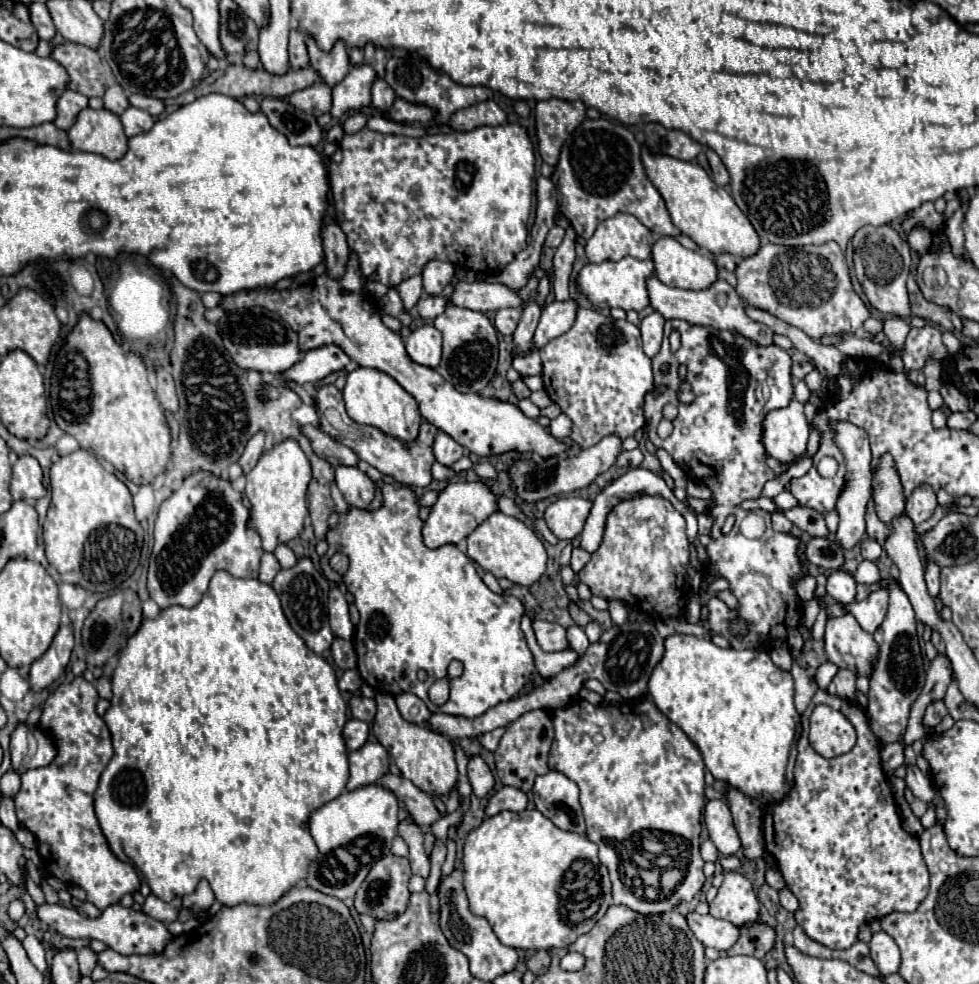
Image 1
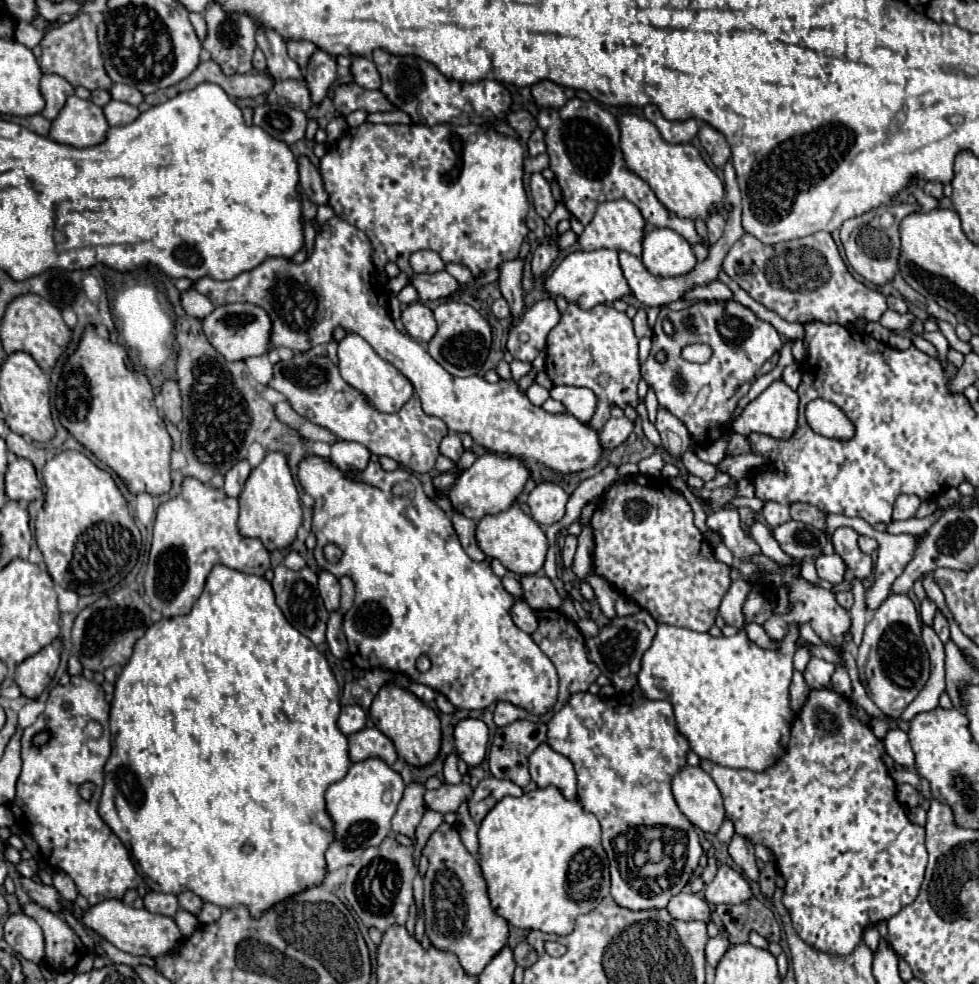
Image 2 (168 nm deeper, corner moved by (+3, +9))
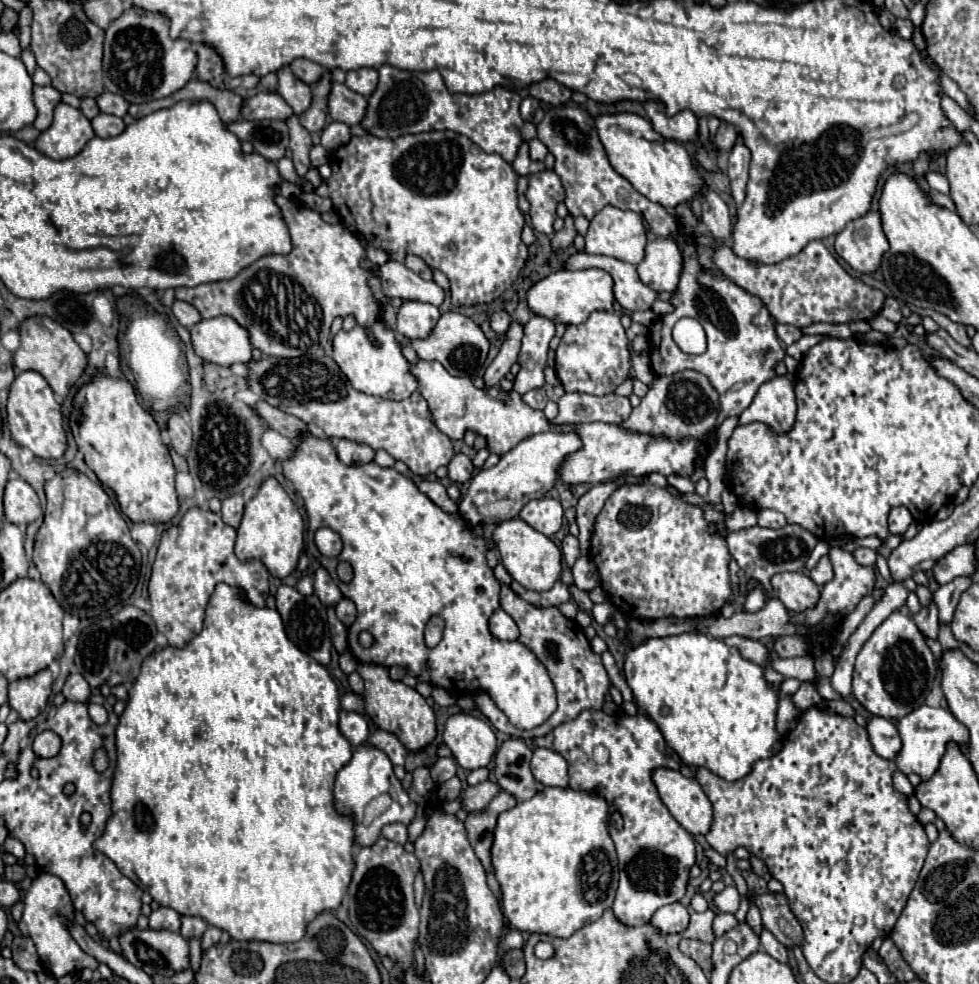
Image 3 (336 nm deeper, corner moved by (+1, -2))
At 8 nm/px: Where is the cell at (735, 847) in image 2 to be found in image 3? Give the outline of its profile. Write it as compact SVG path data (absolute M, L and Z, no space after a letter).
M764 893L756 901L762 923L772 931L772 935L784 945L784 947L800 947L804 941L804 933L800 927L800 921L790 911L788 899L784 893Z

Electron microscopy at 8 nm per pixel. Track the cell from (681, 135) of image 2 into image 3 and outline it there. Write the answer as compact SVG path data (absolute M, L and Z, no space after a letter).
M646 101L644 103L646 115L650 117L654 129L668 137L668 139L676 139L676 141L694 141L698 135L698 119L692 111L684 109L672 117L666 115L666 107L660 101Z

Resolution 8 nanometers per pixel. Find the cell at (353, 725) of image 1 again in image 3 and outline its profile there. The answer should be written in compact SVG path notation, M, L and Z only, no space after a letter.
M340 711L340 731L354 747L362 745L370 735L366 717L356 711Z

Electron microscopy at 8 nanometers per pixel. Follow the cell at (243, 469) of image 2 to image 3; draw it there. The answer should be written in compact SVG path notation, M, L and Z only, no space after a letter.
M232 495L232 497L226 497L222 501L222 511L220 511L220 517L226 525L230 527L238 527L240 519L242 519L242 513L244 513L244 499L242 495Z

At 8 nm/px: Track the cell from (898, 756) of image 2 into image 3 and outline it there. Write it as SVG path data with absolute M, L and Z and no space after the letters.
M870 715L868 723L866 723L866 731L868 731L868 739L872 743L872 749L880 757L884 757L884 759L896 757L902 743L900 743L898 731L896 731L892 721L878 717L878 715Z

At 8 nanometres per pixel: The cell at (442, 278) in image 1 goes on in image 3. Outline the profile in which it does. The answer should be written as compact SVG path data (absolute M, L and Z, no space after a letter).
M406 255L404 265L406 265L408 269L412 269L414 273L422 275L422 279L426 279L426 281L432 279L432 271L430 271L430 267L424 263L424 259L420 259L420 257L416 257L416 255Z

